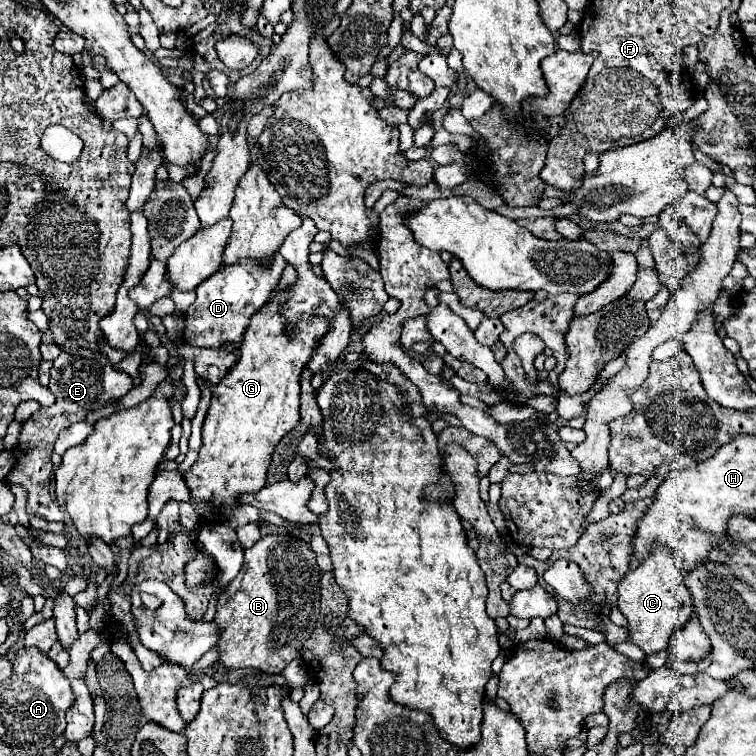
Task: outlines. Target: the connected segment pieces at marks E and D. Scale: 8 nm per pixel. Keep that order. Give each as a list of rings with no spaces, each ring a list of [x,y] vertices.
[[[78,349],[76,353],[60,353],[54,359],[54,367],[50,371],[48,389],[54,393],[56,403],[52,407],[40,407],[30,419],[30,427],[22,427],[18,447],[14,449],[16,469],[10,473],[12,483],[20,483],[28,491],[28,515],[42,517],[46,521],[62,521],[60,505],[52,495],[52,447],[58,433],[70,427],[76,421],[84,421],[86,415],[94,409],[104,407],[110,401],[122,399],[132,389],[132,377],[108,361],[108,357],[100,351]]]
[[[276,253],[276,257],[272,257],[272,265],[252,265],[252,261],[238,261],[236,265],[226,265],[224,269],[202,281],[196,287],[198,299],[184,315],[184,343],[212,349],[224,347],[228,343],[240,343],[244,329],[248,327],[250,315],[260,309],[270,293],[276,289],[286,265],[288,263],[284,261],[284,257]]]

